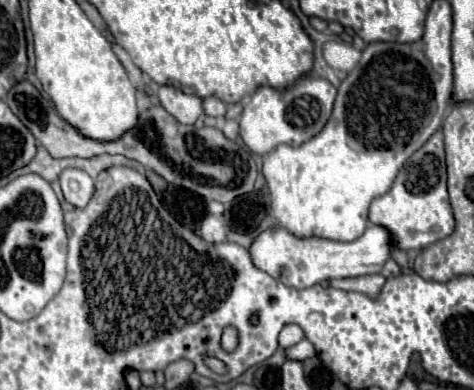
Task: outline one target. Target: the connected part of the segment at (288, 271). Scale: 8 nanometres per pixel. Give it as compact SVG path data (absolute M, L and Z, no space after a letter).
M370 224L366 232L352 242L334 242L324 238L296 238L288 230L278 226L274 230L260 232L254 238L248 252L254 266L258 266L258 270L270 274L276 280L282 280L282 284L286 286L300 290L332 278L378 274L384 262L390 258L392 246L390 246L390 232L374 224Z

